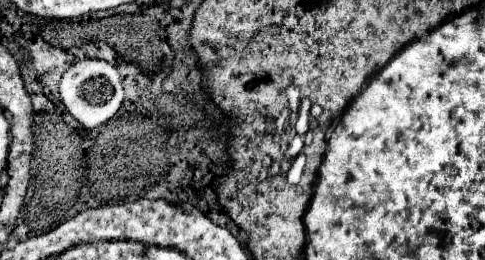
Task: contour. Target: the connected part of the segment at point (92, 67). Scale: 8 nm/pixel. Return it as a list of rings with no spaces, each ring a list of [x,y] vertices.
[[[86,58],[86,60],[72,64],[62,74],[62,80],[58,84],[58,92],[60,92],[62,104],[66,106],[66,110],[86,130],[94,130],[94,128],[102,126],[104,122],[108,122],[120,110],[122,100],[124,100],[124,88],[122,88],[122,80],[120,80],[118,70],[104,60],[92,60],[92,58]]]

